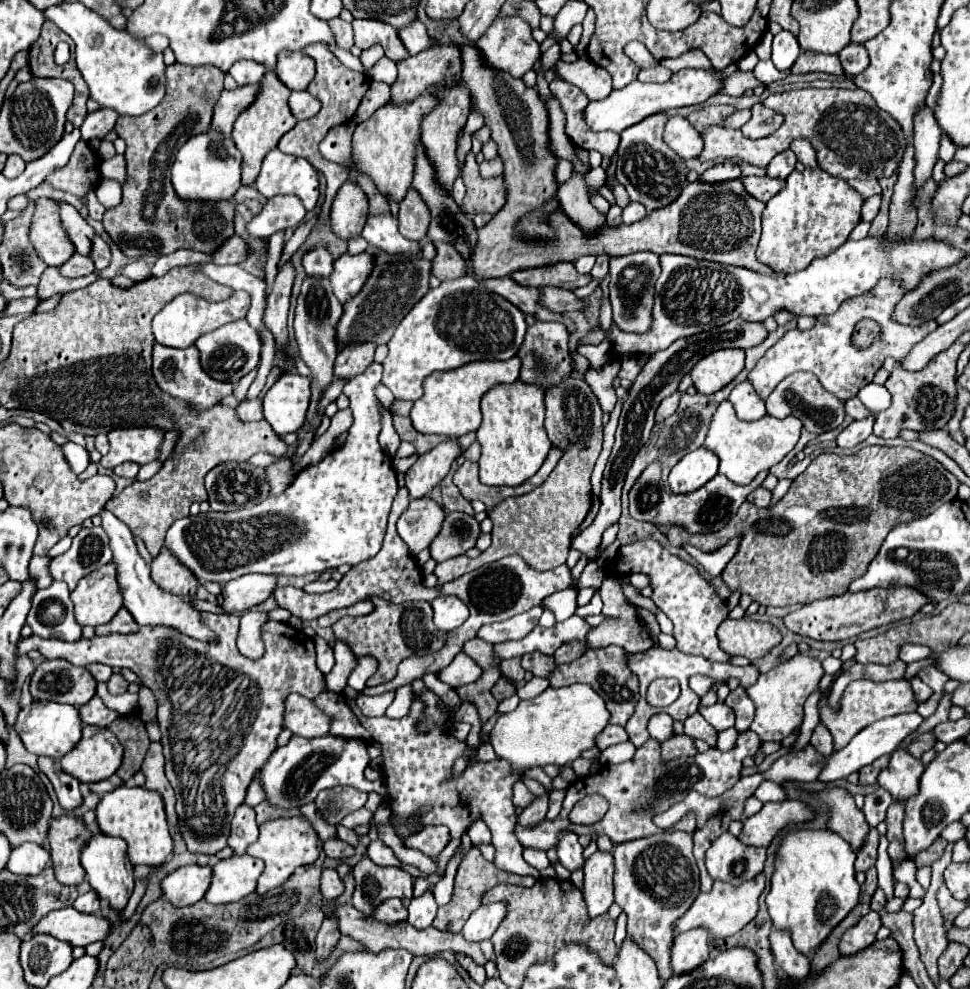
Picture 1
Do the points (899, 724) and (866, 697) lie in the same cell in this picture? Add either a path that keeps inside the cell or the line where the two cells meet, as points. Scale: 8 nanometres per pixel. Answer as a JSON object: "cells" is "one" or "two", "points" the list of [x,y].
{"cells":"two","points":[[835,750],[846,747],[856,733],[859,733],[864,727],[872,725],[877,720],[884,720],[885,718],[902,713],[916,712]]}

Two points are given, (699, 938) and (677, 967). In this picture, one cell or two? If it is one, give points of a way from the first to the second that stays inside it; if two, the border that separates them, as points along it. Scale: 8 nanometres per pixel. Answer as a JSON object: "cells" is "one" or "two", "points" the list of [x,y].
{"cells":"one","points":[[693,957]]}

